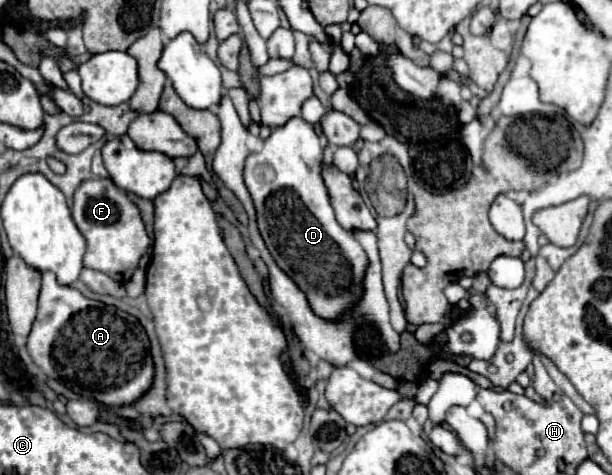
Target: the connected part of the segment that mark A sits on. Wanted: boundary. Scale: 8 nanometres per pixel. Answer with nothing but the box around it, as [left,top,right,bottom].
[28,273,154,407]

